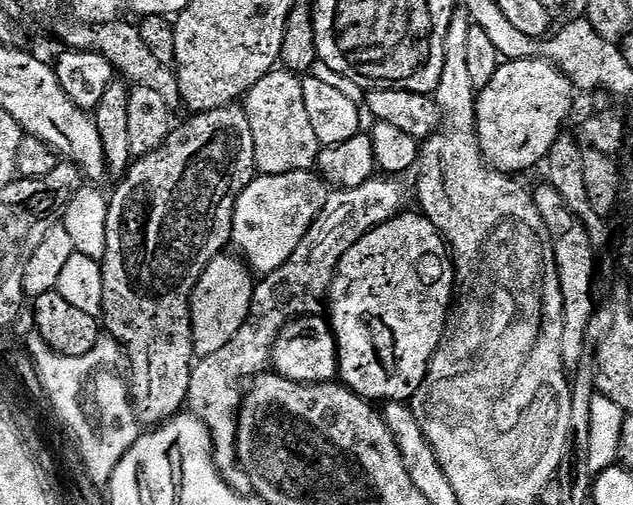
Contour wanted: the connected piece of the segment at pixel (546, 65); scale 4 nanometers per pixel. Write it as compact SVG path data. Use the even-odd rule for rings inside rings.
M509 61L500 64L476 97L478 148L499 173L522 175L525 169L547 160L554 140L570 113L572 84L547 61Z

